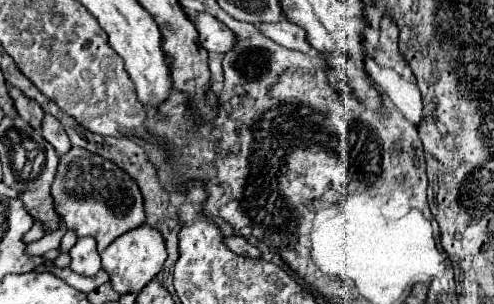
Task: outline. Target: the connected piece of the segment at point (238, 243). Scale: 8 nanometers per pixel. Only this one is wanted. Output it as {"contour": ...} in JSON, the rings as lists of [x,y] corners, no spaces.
{"contour":[[[227,237],[227,247],[243,257],[253,257],[253,259],[259,259],[261,257],[261,249],[251,245],[245,237]]]}

